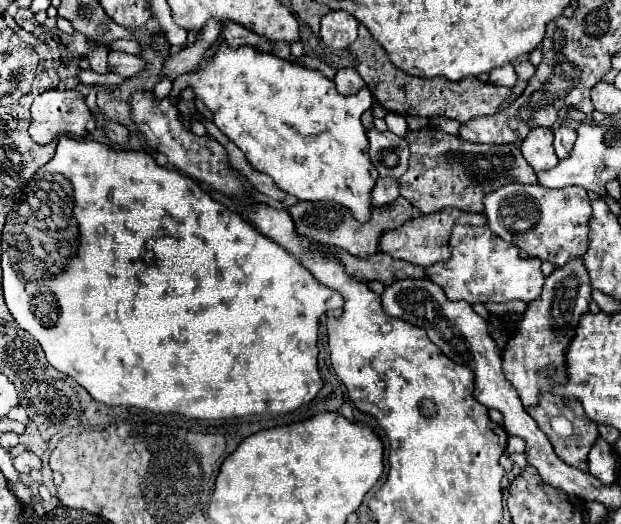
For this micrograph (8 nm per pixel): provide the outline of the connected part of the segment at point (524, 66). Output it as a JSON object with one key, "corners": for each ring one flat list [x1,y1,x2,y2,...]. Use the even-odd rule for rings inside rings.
{"corners":[[522,60,522,62,516,62,514,64,514,68,516,68,516,76,520,78,520,80,530,80,532,76,534,76,534,72,536,72,536,68,528,62,528,60]]}

